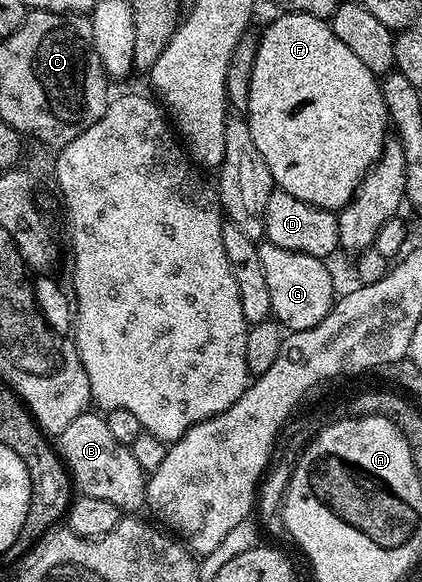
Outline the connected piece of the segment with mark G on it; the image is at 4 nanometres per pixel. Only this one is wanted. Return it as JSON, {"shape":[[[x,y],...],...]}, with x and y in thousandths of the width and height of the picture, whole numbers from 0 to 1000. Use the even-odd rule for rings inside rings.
{"shape":[[[626,412],[611,421],[611,447],[621,447],[630,490],[640,493],[645,546],[675,569],[732,567],[782,538],[787,521],[801,510],[801,497],[787,486],[780,452],[770,445],[725,440],[716,433],[682,433],[678,426],[659,426],[659,419]]]}

